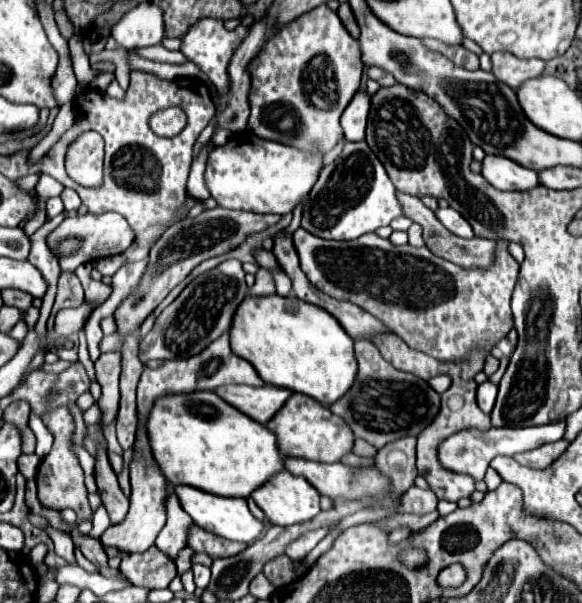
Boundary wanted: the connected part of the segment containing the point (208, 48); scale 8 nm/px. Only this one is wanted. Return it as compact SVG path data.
M203 18L199 20L183 38L183 46L181 46L181 52L191 60L195 62L197 66L201 66L201 70L207 74L207 78L213 82L213 86L219 90L219 94L227 94L227 88L229 88L229 74L227 74L227 66L231 62L231 56L233 52L239 48L239 44L245 40L245 36L249 34L249 26L245 26L245 34L239 34L239 32L229 32L225 30L223 22L217 20L217 18Z

